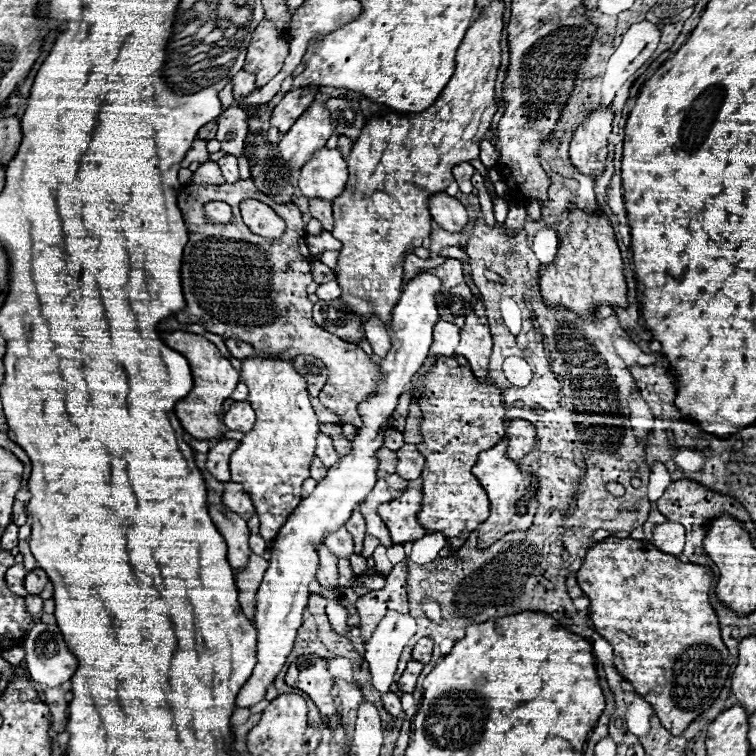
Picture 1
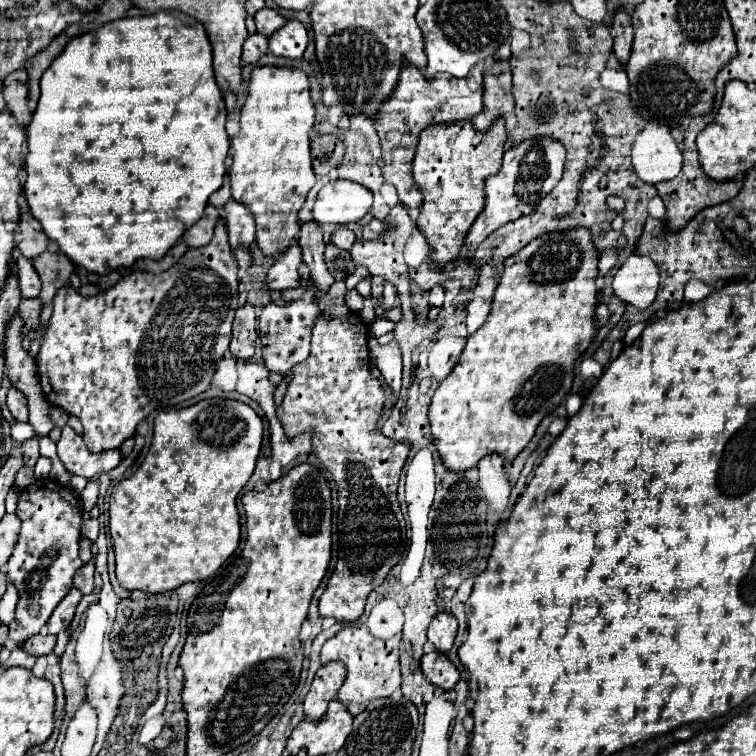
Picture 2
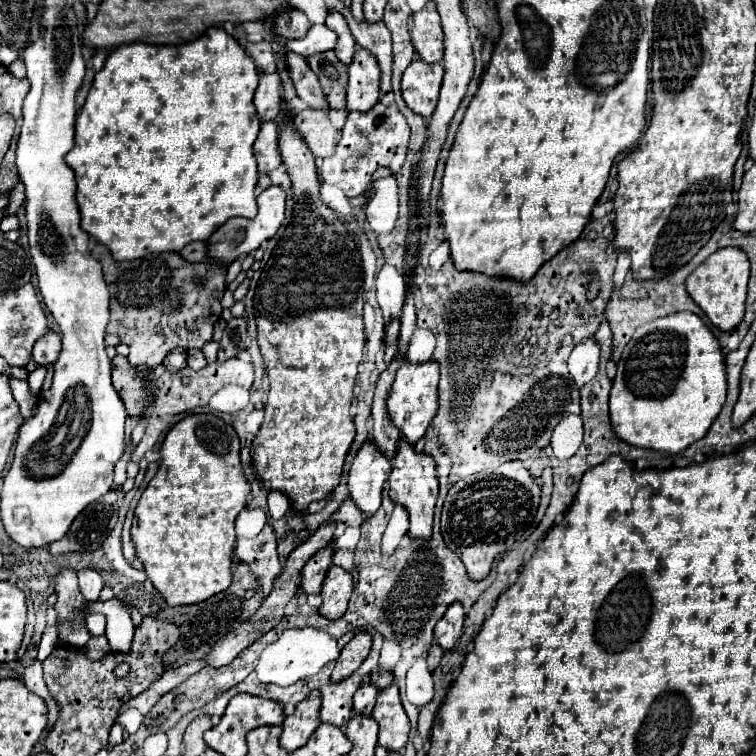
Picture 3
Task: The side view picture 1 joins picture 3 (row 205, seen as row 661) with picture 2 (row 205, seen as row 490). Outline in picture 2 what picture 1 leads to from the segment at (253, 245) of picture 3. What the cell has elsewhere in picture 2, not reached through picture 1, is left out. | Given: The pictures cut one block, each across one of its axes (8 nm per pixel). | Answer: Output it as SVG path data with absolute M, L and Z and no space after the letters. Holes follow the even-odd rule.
M334 180L318 192L312 216L318 224L350 224L358 222L370 206L372 192L368 188L348 180Z

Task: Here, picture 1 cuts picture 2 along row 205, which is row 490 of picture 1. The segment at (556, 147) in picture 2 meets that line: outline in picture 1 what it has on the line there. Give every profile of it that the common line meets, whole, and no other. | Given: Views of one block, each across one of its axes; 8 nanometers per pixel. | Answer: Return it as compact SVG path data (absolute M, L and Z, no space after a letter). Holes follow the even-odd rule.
M508 440L498 442L494 448L484 450L478 456L478 464L472 468L474 476L486 490L490 498L490 516L478 526L478 546L488 548L492 542L496 542L500 536L506 532L514 530L528 530L532 526L538 502L536 502L536 490L538 490L538 480L530 472L522 472L520 466L506 456L506 444ZM536 502L536 504L532 504Z

